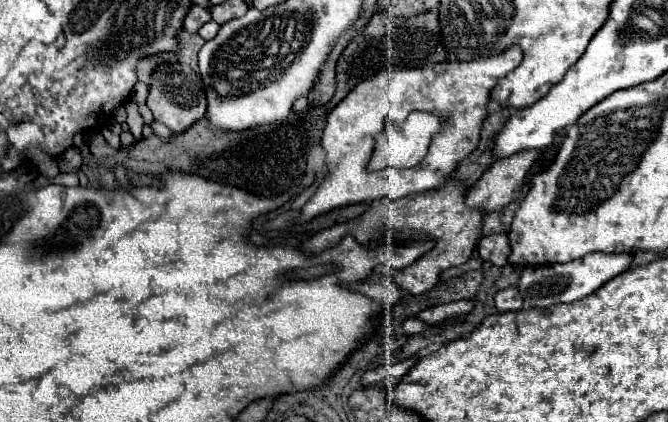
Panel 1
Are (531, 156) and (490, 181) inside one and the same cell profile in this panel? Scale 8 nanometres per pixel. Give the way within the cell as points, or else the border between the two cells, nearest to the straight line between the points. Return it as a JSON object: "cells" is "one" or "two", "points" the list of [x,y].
{"cells":"one","points":[[509,168]]}

